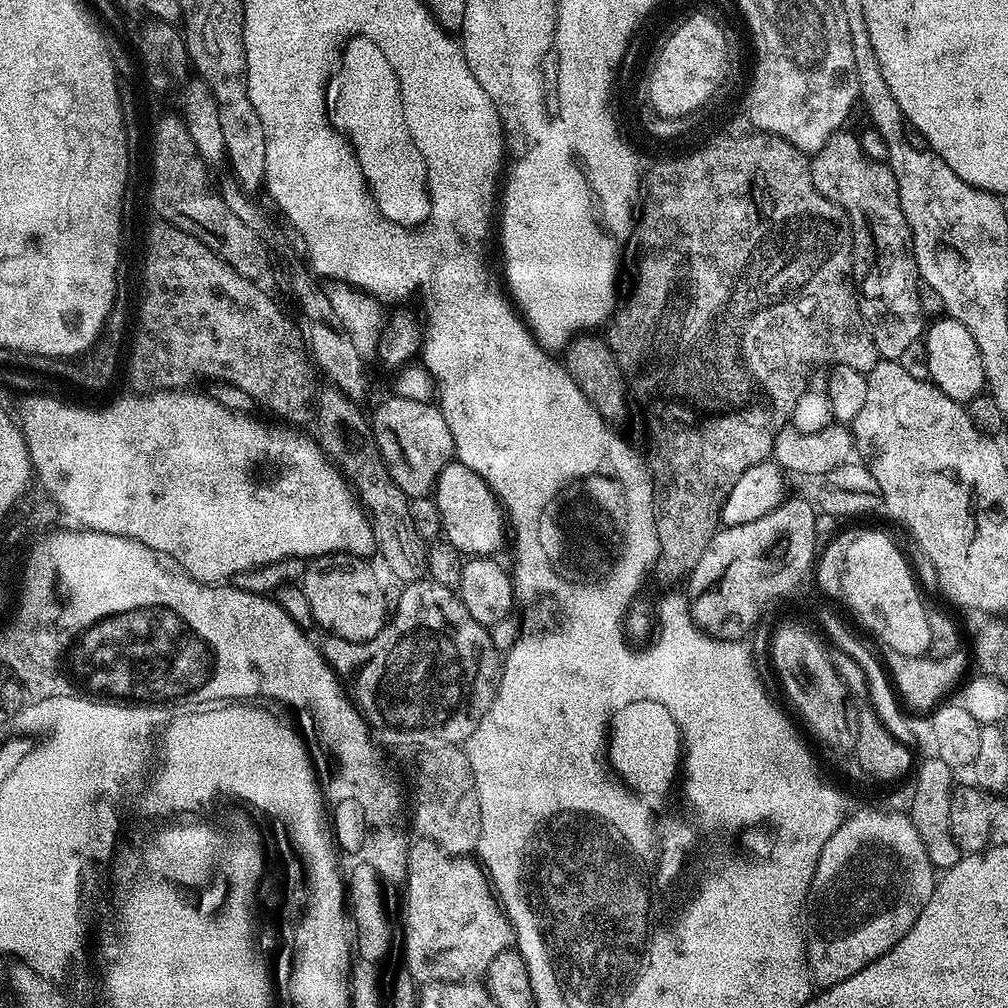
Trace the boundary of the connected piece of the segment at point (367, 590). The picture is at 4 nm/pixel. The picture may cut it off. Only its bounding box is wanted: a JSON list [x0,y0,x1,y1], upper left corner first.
[302,552,390,642]

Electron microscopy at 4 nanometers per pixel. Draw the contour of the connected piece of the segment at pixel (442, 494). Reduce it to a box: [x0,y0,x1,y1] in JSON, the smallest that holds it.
[434,462,506,557]

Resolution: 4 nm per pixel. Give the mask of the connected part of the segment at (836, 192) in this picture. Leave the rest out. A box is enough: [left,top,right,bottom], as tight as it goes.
[811,130,876,229]

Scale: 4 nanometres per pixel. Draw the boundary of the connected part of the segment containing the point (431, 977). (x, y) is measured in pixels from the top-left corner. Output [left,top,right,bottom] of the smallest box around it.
[402,844,514,986]

